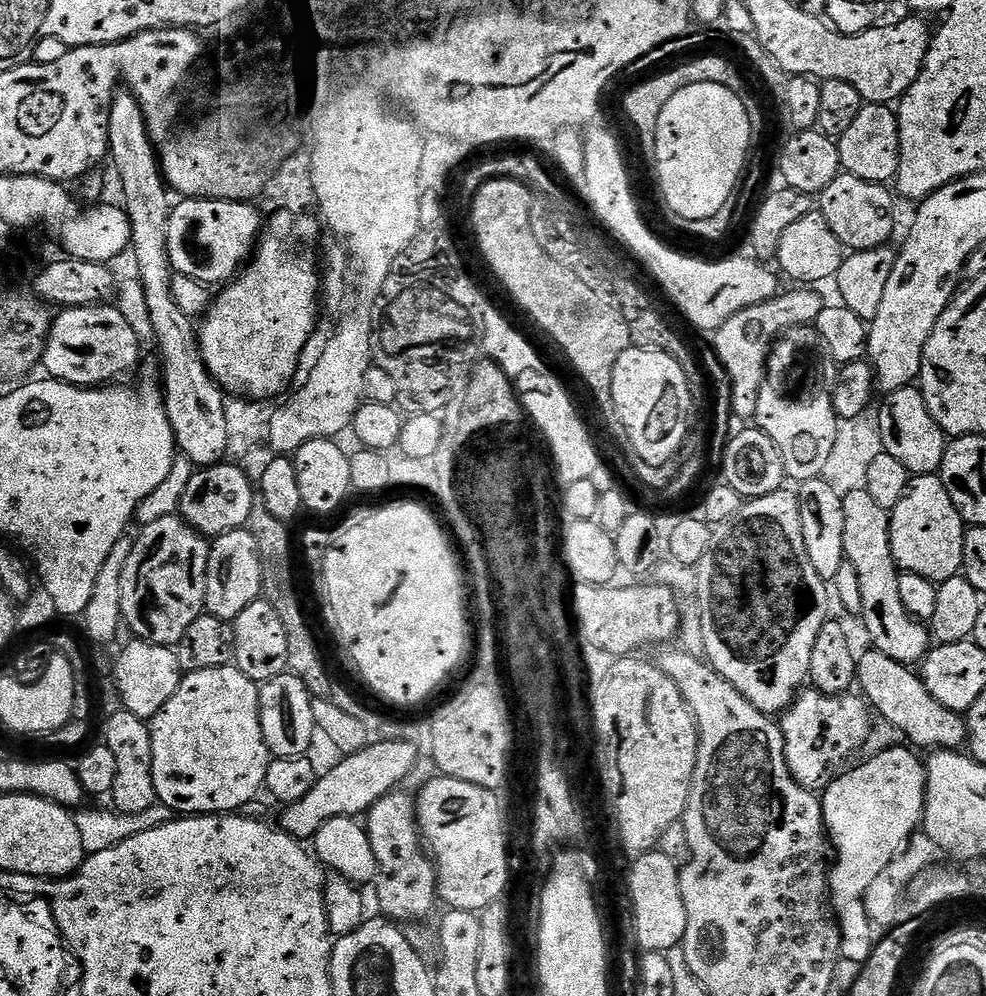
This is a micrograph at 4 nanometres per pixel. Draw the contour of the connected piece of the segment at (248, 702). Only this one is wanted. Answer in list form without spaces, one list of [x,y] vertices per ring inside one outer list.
[[[235,666],[187,673],[150,727],[156,798],[176,814],[236,814],[262,792],[270,753],[262,738],[260,689]]]

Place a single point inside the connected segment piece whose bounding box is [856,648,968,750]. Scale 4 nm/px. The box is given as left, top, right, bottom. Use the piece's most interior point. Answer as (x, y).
(890, 688)

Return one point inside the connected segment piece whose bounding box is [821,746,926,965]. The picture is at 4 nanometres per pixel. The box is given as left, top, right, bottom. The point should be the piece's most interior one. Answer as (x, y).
(871, 812)

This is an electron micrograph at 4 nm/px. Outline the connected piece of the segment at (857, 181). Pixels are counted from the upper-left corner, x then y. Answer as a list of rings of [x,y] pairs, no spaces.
[[[842,172],[818,198],[818,208],[830,224],[831,230],[852,252],[869,252],[889,243],[896,218],[895,195],[885,185],[864,182],[860,178]]]

